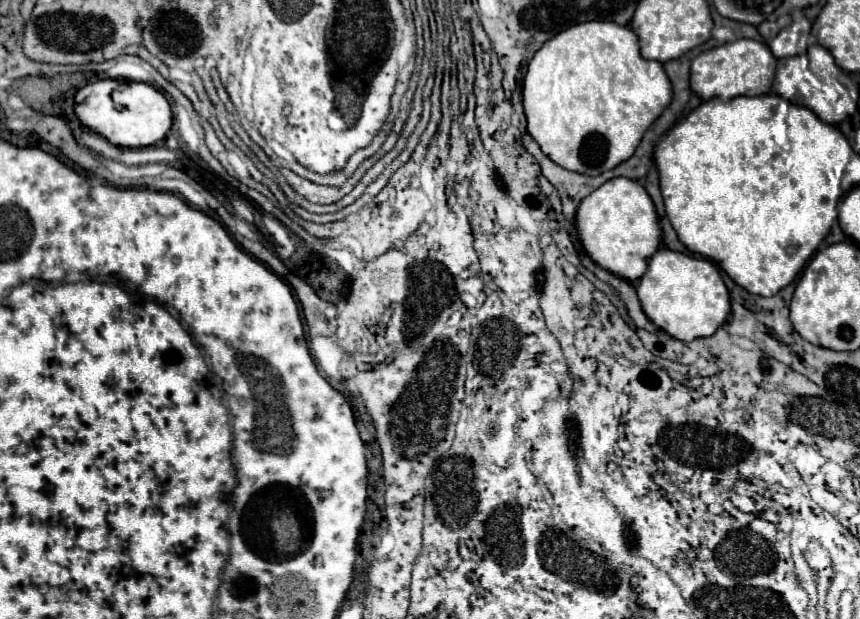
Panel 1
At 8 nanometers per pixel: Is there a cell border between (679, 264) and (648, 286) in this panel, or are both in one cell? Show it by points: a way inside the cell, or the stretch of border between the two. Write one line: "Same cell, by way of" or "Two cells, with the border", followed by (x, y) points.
Same cell, by way of (665, 285)

